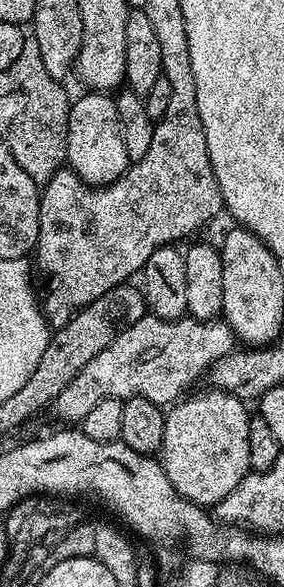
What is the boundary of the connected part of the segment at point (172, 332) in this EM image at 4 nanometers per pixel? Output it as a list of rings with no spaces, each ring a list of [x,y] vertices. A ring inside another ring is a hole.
[[[147,313],[136,324],[125,326],[100,352],[76,372],[72,384],[56,396],[52,410],[58,413],[59,423],[81,424],[88,411],[109,398],[143,398],[166,408],[179,401],[198,377],[205,375],[224,356],[234,353],[236,339],[222,320],[202,322],[199,318],[177,318],[171,322]]]

